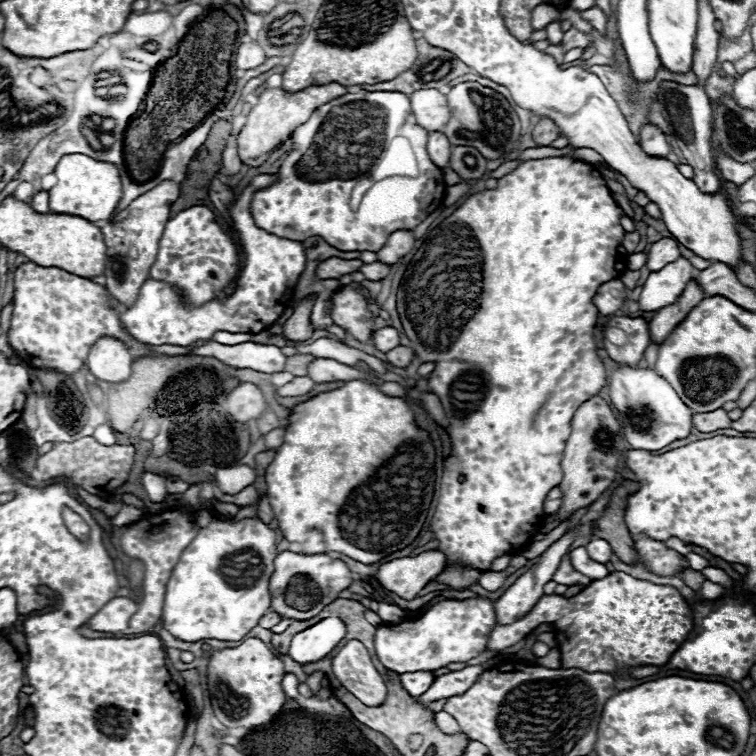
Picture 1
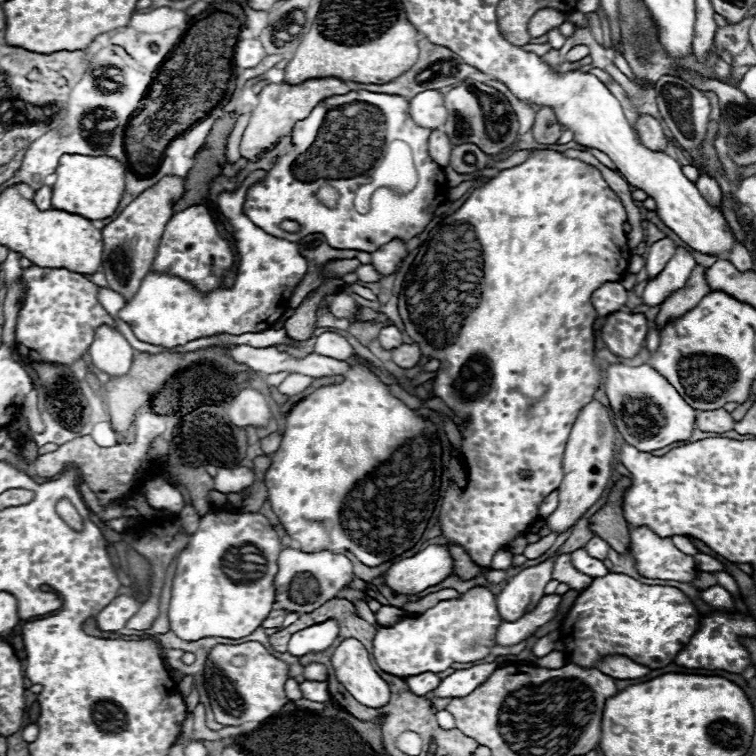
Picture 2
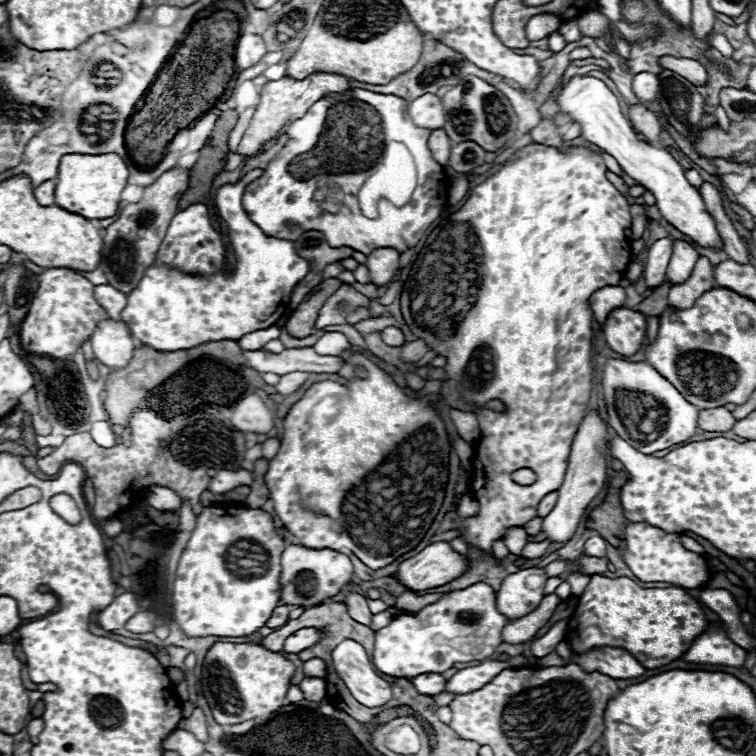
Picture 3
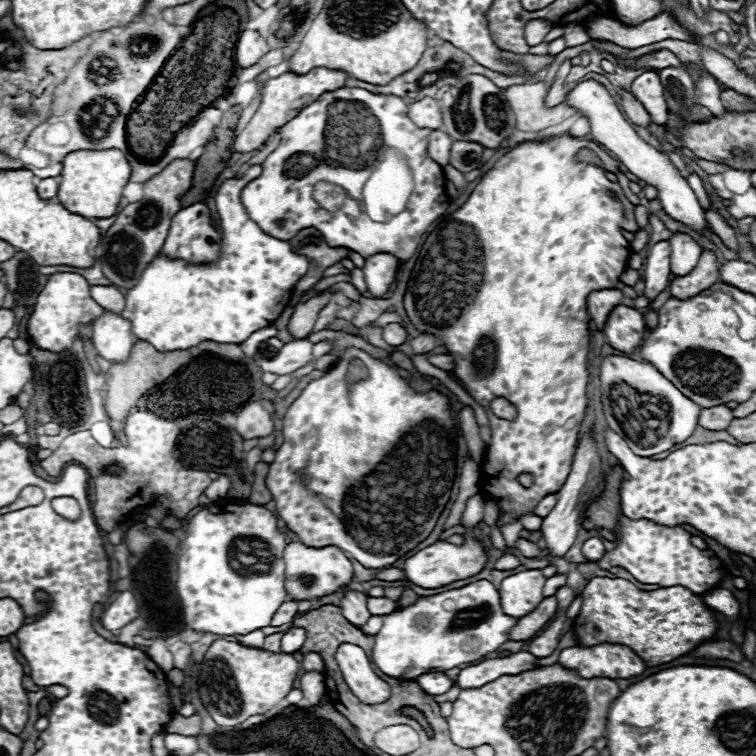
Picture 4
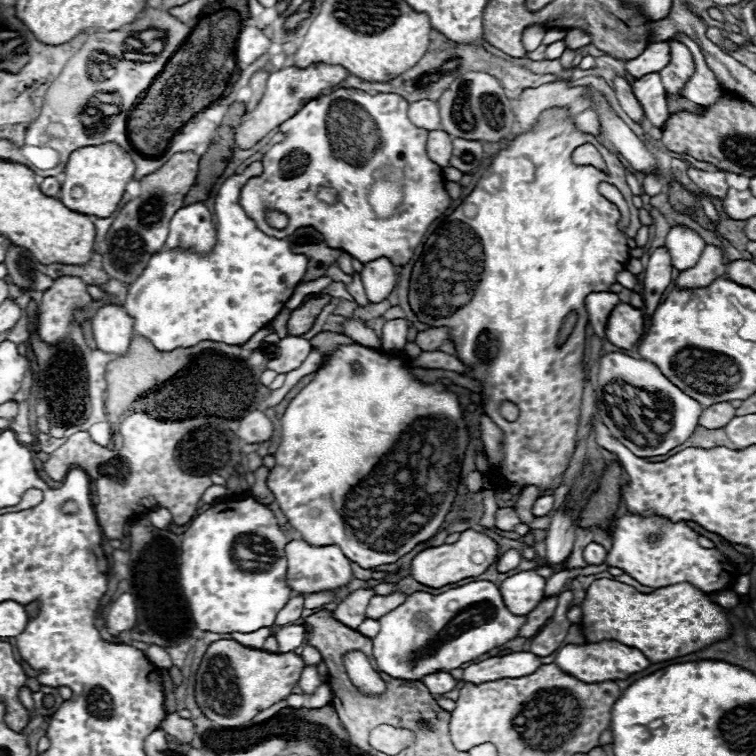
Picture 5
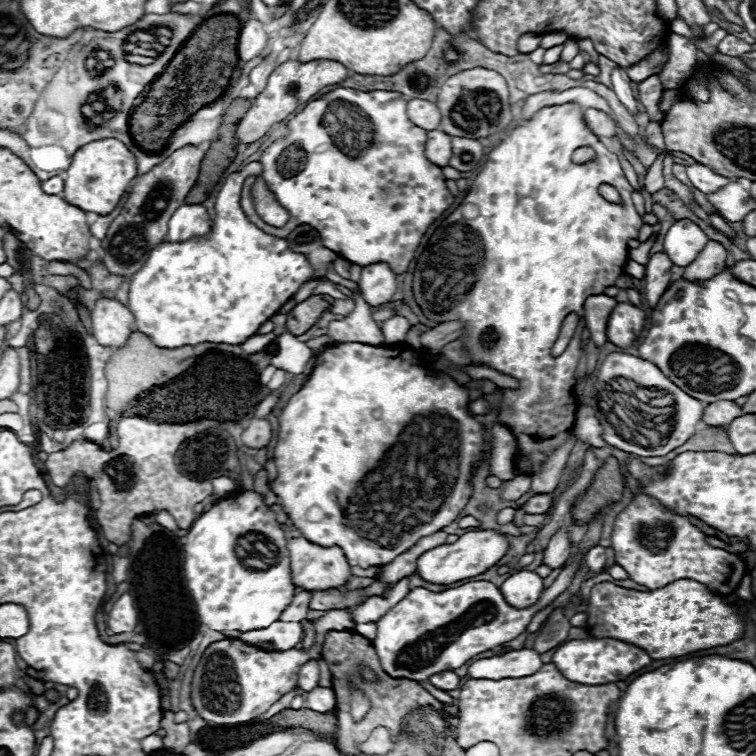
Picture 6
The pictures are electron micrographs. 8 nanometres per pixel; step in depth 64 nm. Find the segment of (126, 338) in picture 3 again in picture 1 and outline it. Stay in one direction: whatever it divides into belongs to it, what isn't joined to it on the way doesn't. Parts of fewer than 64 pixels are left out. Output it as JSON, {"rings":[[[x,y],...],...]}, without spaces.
{"rings":[[[100,338],[86,358],[86,366],[90,374],[98,382],[118,384],[122,380],[128,380],[130,368],[132,368],[132,354],[126,350],[126,346],[112,338]]]}

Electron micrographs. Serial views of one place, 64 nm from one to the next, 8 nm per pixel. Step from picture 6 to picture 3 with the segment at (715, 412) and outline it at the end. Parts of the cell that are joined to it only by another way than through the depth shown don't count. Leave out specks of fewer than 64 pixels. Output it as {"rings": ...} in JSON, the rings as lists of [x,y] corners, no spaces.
{"rings":[[[710,408],[710,410],[700,410],[698,414],[698,428],[706,432],[728,432],[734,426],[732,412],[722,408]]]}

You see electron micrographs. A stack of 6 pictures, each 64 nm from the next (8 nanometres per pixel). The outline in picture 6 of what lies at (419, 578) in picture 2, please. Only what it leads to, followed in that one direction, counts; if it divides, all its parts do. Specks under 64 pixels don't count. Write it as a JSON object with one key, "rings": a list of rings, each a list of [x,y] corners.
{"rings":[[[472,530],[462,534],[454,544],[442,544],[436,546],[428,552],[424,552],[416,564],[416,574],[430,582],[430,584],[452,584],[464,578],[472,578],[478,576],[482,572],[486,572],[490,566],[494,566],[508,550],[508,542],[504,540],[502,534],[494,532],[494,530]]]}

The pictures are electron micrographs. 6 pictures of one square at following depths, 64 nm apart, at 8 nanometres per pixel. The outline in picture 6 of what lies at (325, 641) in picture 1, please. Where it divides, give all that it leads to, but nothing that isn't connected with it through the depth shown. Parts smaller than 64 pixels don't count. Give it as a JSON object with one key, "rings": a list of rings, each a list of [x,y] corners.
{"rings":[[[276,620],[270,628],[240,634],[238,640],[254,644],[254,646],[258,646],[262,642],[274,642],[276,650],[290,650],[290,648],[296,648],[296,644],[302,640],[302,624]]]}

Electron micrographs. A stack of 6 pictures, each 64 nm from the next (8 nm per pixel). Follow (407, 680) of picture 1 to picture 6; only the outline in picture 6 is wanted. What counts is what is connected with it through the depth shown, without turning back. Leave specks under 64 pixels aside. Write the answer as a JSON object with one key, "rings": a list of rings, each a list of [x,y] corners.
{"rings":[[[446,670],[446,672],[440,672],[438,676],[430,676],[428,682],[440,690],[456,690],[460,684],[460,678],[452,670]]]}

